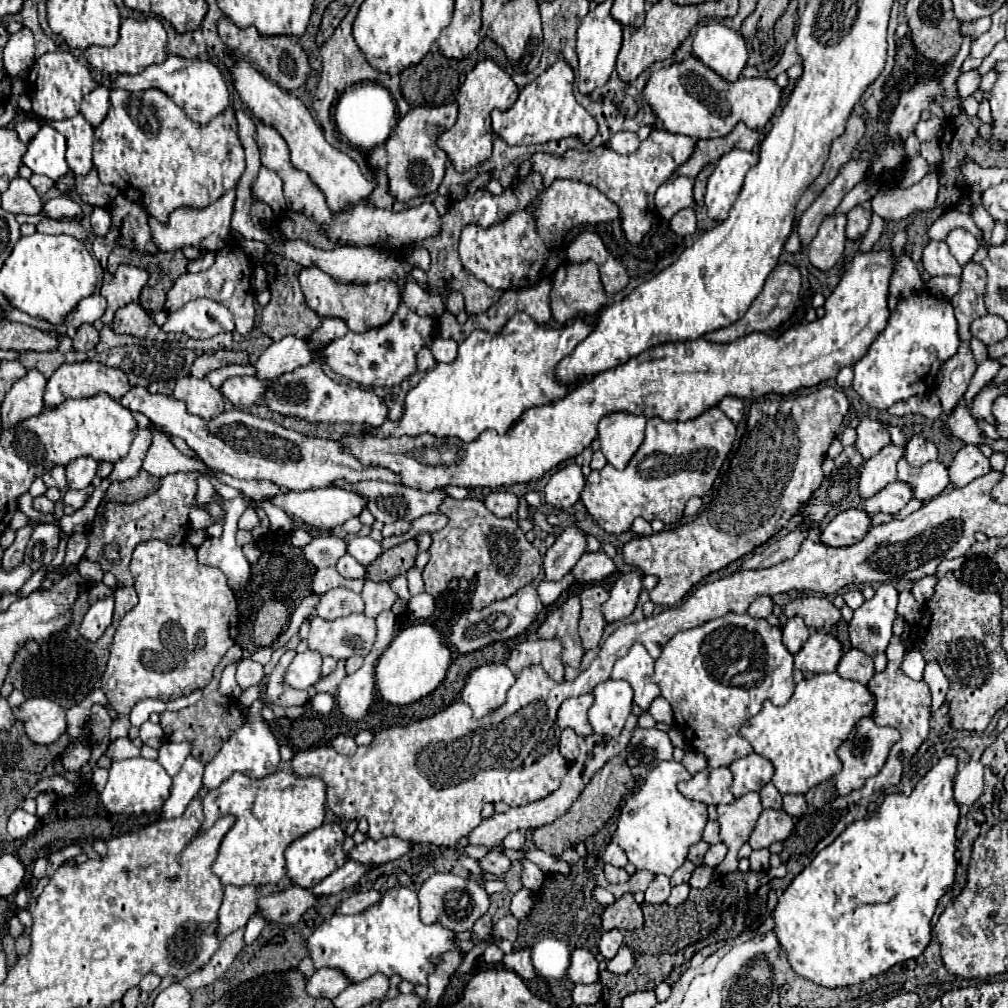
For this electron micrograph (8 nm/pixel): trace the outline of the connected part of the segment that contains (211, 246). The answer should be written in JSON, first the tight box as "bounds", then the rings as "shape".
{"bounds":[148,191,236,251],"shape":[[[228,191],[226,195],[222,195],[220,199],[216,199],[214,203],[210,203],[208,207],[196,209],[196,207],[180,207],[174,209],[168,215],[166,223],[160,223],[156,217],[148,217],[148,225],[150,225],[150,233],[152,233],[152,241],[158,247],[158,251],[176,251],[182,247],[198,247],[198,249],[206,249],[206,251],[218,251],[222,249],[222,245],[228,243],[228,233],[230,233],[230,217],[234,211],[234,197],[236,191]]]}

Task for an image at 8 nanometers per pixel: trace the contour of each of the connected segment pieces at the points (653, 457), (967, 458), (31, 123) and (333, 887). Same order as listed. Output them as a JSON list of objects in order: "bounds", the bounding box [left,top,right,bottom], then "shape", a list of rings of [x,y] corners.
[{"bounds":[580,407,736,535],"shape":[[[712,407],[700,417],[684,423],[652,417],[646,425],[646,439],[630,459],[628,467],[624,471],[616,471],[608,463],[604,469],[592,471],[580,499],[592,519],[608,533],[620,535],[628,531],[636,517],[644,517],[646,521],[660,519],[666,525],[674,525],[682,519],[684,503],[690,497],[704,497],[710,491],[734,439],[736,427],[718,407]]]},{"bounds":[950,445,990,487],"shape":[[[964,445],[952,465],[950,465],[950,481],[954,487],[962,487],[970,481],[974,481],[976,477],[982,477],[986,473],[990,473],[990,459],[980,451],[978,445]]]},{"bounds":[14,119,40,143],"shape":[[[24,119],[24,121],[16,121],[16,127],[14,129],[16,129],[20,141],[22,143],[28,143],[34,137],[34,133],[40,129],[40,125],[34,119]]]},{"bounds":[310,861,372,895],"shape":[[[346,861],[344,867],[336,869],[332,875],[328,875],[324,881],[320,881],[318,885],[314,885],[310,891],[314,895],[334,895],[334,893],[340,893],[342,889],[348,889],[352,885],[358,883],[358,879],[368,871],[372,869],[372,865],[366,865],[366,863],[358,863],[358,861]]]}]

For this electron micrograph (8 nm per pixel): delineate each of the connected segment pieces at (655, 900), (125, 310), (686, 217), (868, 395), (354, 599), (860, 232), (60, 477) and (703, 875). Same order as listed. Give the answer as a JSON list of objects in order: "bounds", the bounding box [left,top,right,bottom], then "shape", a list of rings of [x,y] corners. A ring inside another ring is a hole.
[{"bounds":[646,875,670,905],"shape":[[[658,875],[646,889],[646,903],[652,903],[652,905],[666,903],[668,895],[670,895],[670,877]]]},{"bounds":[112,303,160,339],"shape":[[[130,303],[118,309],[112,321],[112,331],[118,335],[134,335],[134,337],[156,339],[160,327],[148,317],[140,303]]]},{"bounds":[670,207,696,237],"shape":[[[688,207],[688,209],[682,209],[678,211],[672,219],[670,219],[670,227],[676,235],[680,237],[686,237],[686,235],[692,235],[696,231],[696,215],[694,215],[694,209]]]},{"bounds":[854,291,962,409],"shape":[[[920,291],[908,299],[900,299],[890,313],[886,329],[872,343],[870,351],[854,365],[854,391],[874,409],[888,409],[896,401],[914,395],[924,397],[934,389],[940,367],[956,355],[962,345],[958,323],[948,299]]]},{"bounds":[316,587,364,621],"shape":[[[338,587],[338,589],[330,589],[328,593],[322,595],[316,613],[318,617],[326,619],[326,621],[334,621],[352,613],[362,613],[364,611],[364,601],[358,593]]]},{"bounds":[846,205,870,239],"shape":[[[860,205],[852,207],[848,211],[848,223],[846,223],[846,237],[848,239],[860,239],[866,235],[868,225],[870,225],[870,211],[862,209]]]},{"bounds":[42,465,68,495],"shape":[[[62,465],[54,467],[52,471],[48,471],[48,473],[42,477],[42,481],[44,481],[44,485],[46,485],[48,489],[50,489],[50,487],[60,489],[62,495],[68,491],[68,489],[66,489],[66,471],[64,471]]]},{"bounds":[690,865,712,889],"shape":[[[700,865],[700,867],[694,869],[694,873],[690,877],[690,887],[692,889],[702,889],[710,883],[710,879],[712,879],[712,869],[708,865]]]}]

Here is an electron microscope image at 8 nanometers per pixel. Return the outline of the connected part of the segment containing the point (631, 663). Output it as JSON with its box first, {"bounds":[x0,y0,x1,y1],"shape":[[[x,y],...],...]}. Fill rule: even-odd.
{"bounds":[612,643,660,711],"shape":[[[634,643],[630,651],[614,663],[612,679],[624,679],[634,689],[634,703],[648,711],[650,703],[660,695],[660,687],[654,681],[654,659],[640,643]]]}

